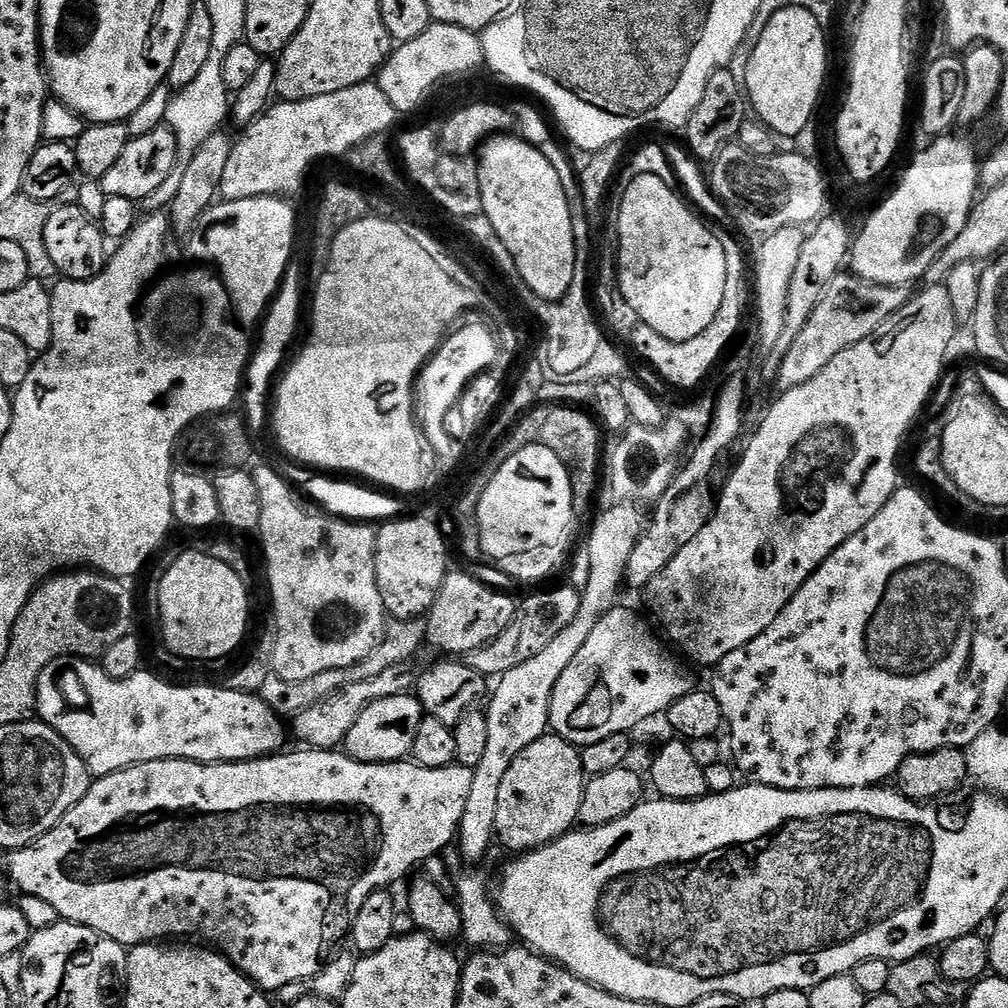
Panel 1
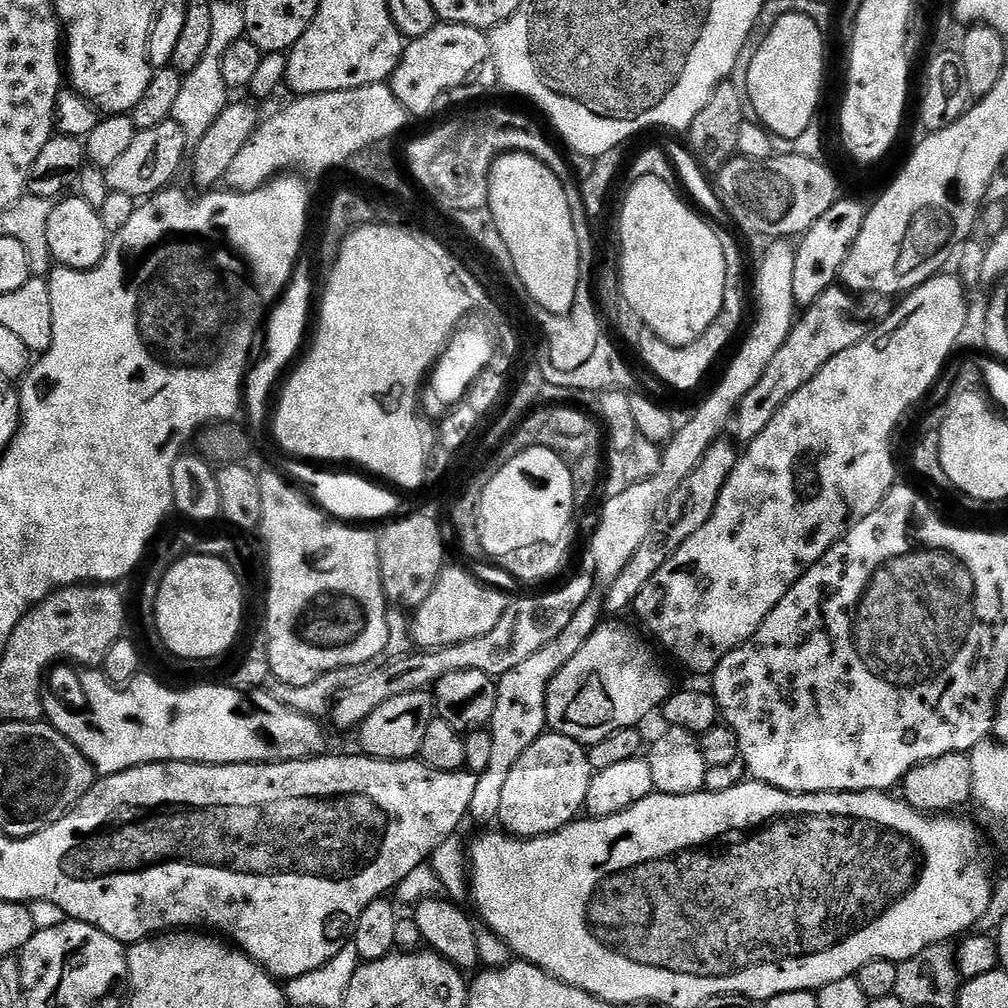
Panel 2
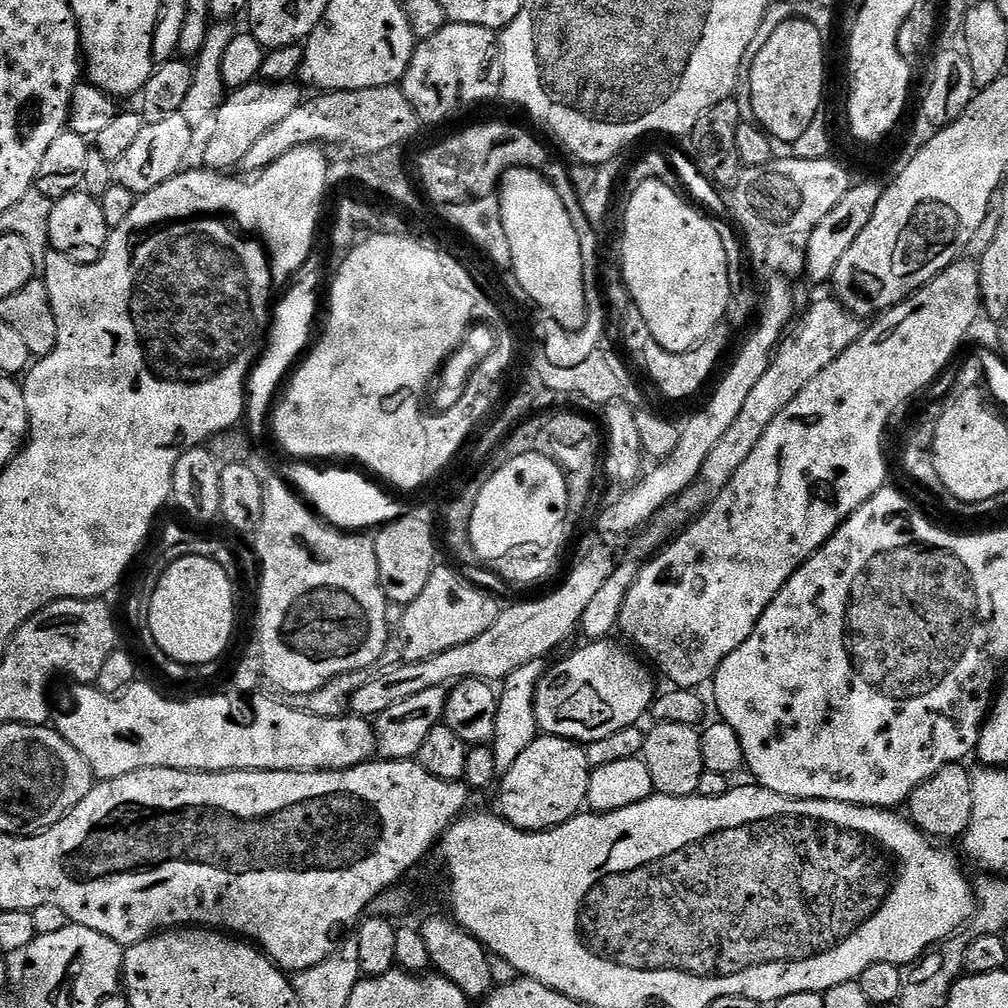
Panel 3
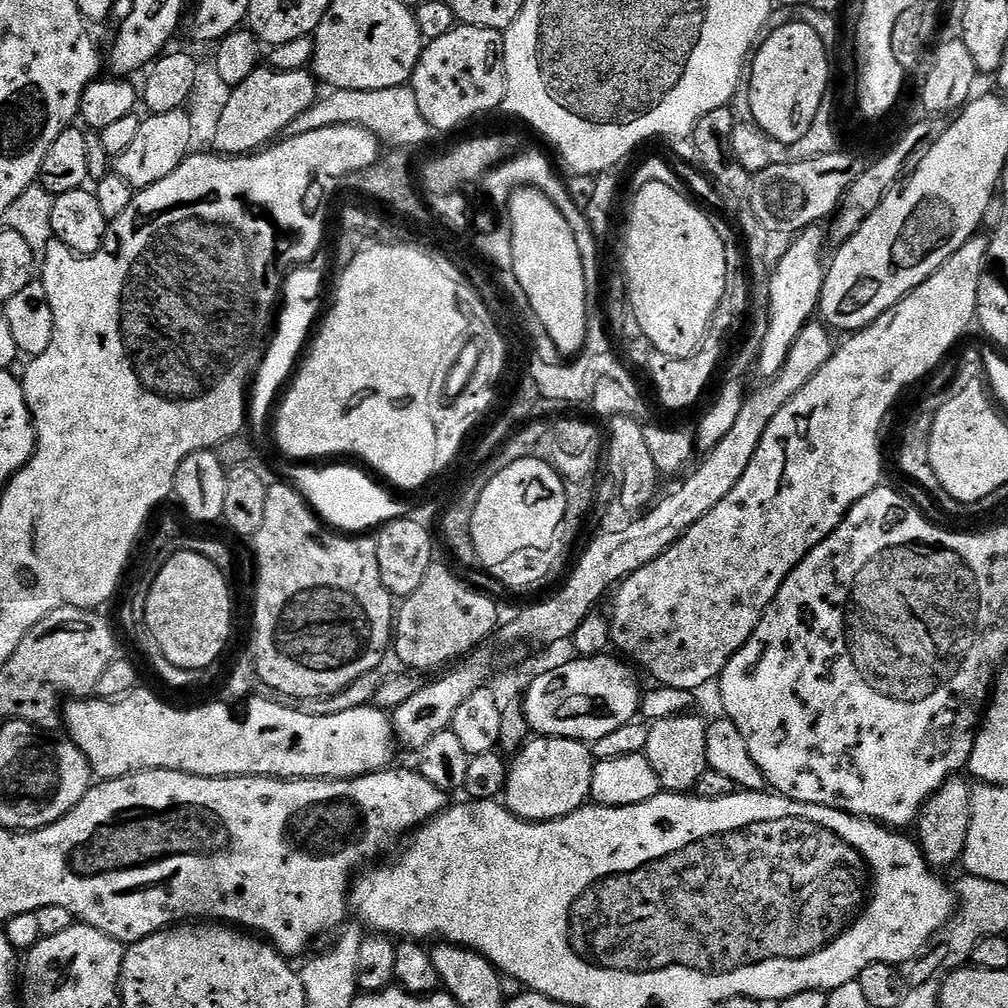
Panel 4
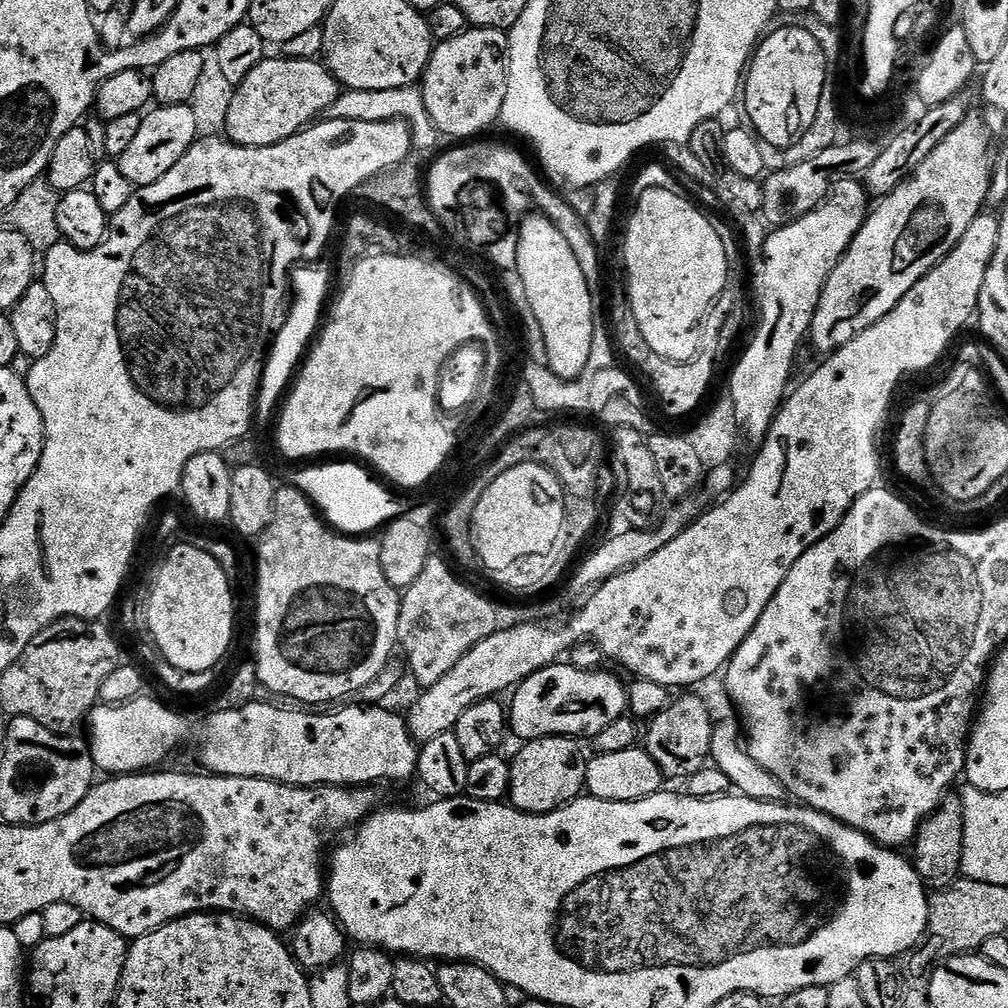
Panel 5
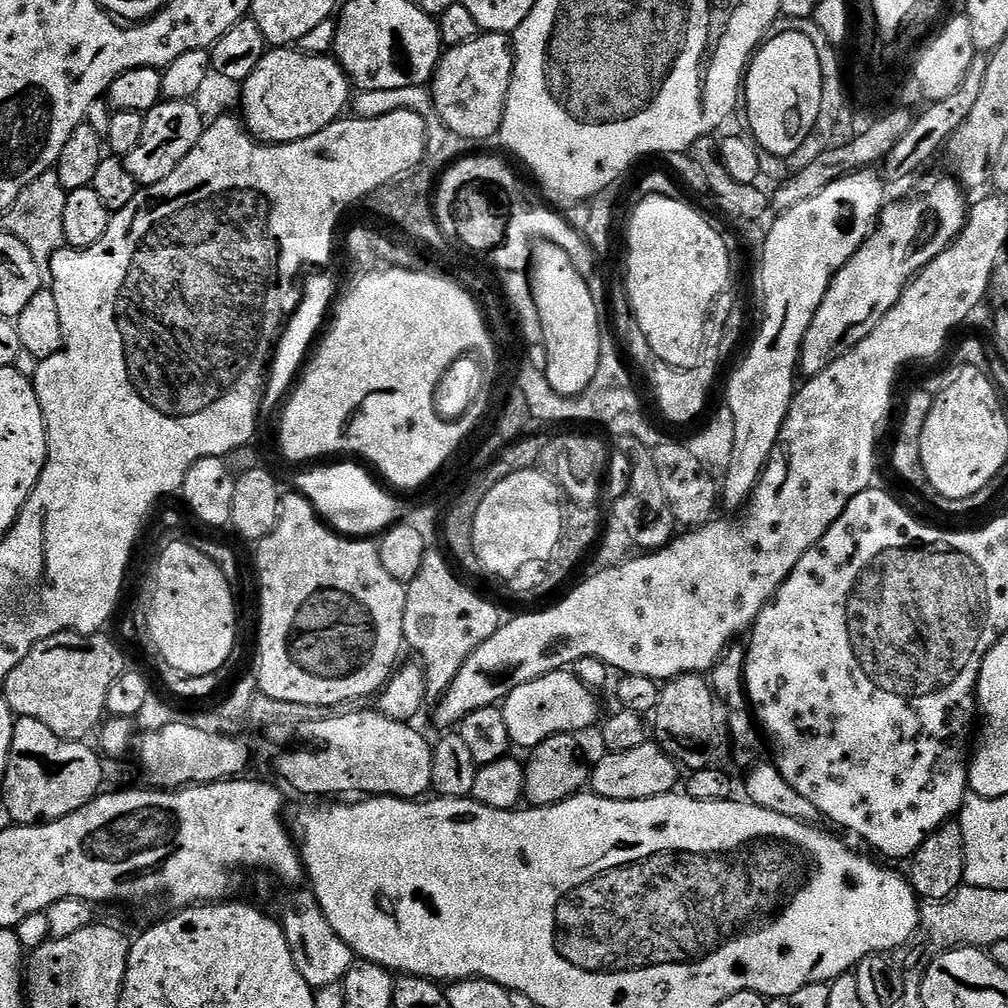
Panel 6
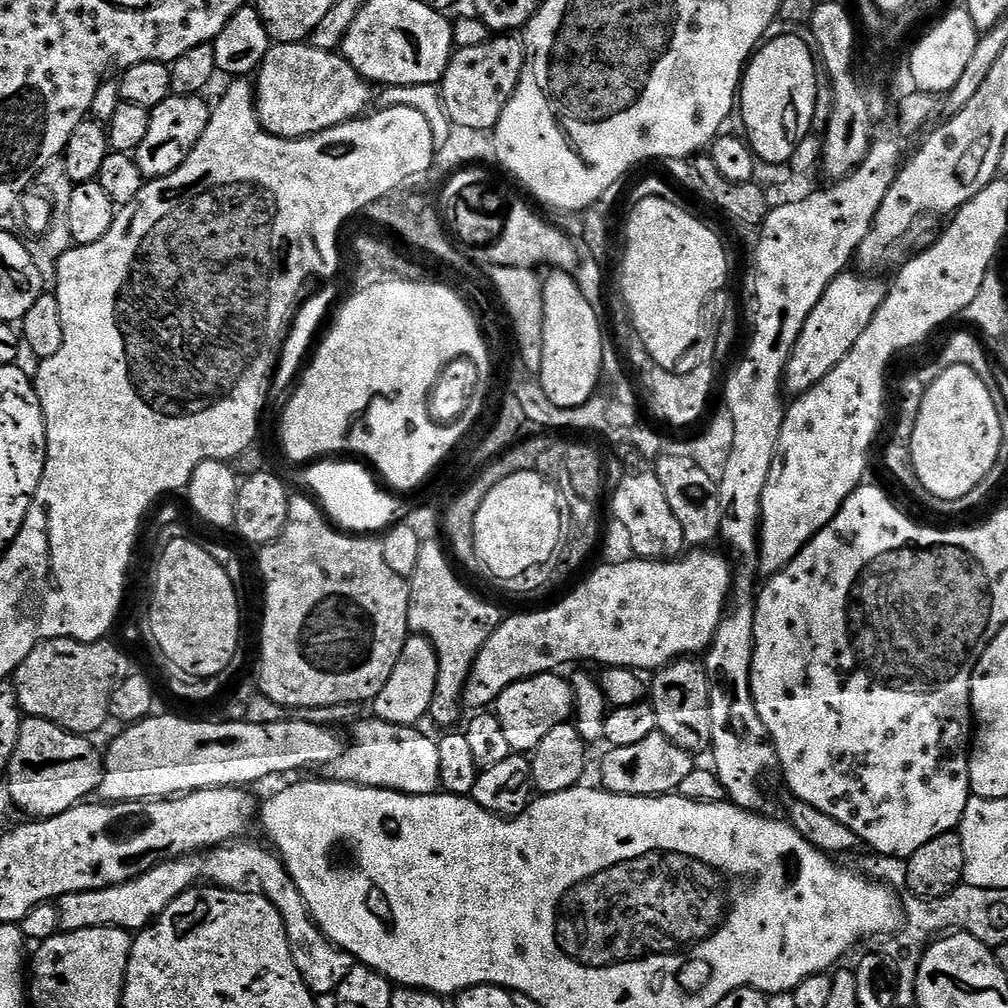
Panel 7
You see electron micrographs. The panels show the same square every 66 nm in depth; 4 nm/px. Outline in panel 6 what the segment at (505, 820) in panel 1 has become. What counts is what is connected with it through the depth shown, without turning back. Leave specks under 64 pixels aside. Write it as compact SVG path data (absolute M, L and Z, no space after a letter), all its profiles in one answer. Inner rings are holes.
M593 726L585 732L557 732L531 749L532 757L524 764L524 800L529 805L545 808L577 795L583 789L580 787L590 780L590 764L584 761L588 748L604 748L599 727Z

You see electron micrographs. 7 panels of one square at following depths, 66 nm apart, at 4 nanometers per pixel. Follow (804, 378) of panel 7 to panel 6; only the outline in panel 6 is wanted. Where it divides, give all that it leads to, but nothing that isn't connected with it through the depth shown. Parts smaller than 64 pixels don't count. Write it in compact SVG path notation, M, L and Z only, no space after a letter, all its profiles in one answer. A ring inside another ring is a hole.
M955 179L932 180L925 186L924 192L917 194L913 200L900 200L897 204L889 203L880 213L880 219L862 247L855 252L838 270L836 277L826 290L826 298L822 298L822 306L814 314L810 322L810 330L806 330L806 338L800 347L799 371L805 377L817 376L830 366L839 356L845 356L851 348L858 346L862 338L866 338L876 329L876 323L896 305L900 293L908 287L912 277L925 268L942 250L946 250L956 240L956 235L964 228L968 218L969 205L964 205L965 193Z

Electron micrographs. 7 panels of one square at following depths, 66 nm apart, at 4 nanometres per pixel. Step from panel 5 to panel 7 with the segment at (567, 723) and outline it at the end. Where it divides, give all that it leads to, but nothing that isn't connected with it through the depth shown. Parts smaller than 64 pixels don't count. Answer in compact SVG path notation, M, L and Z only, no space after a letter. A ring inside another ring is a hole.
M544 672L540 676L531 676L517 684L511 684L509 688L497 698L494 705L494 715L502 722L502 731L506 734L506 742L510 742L513 753L528 754L532 749L554 730L554 726L565 723L573 715L574 705L572 702L572 686L563 675Z

